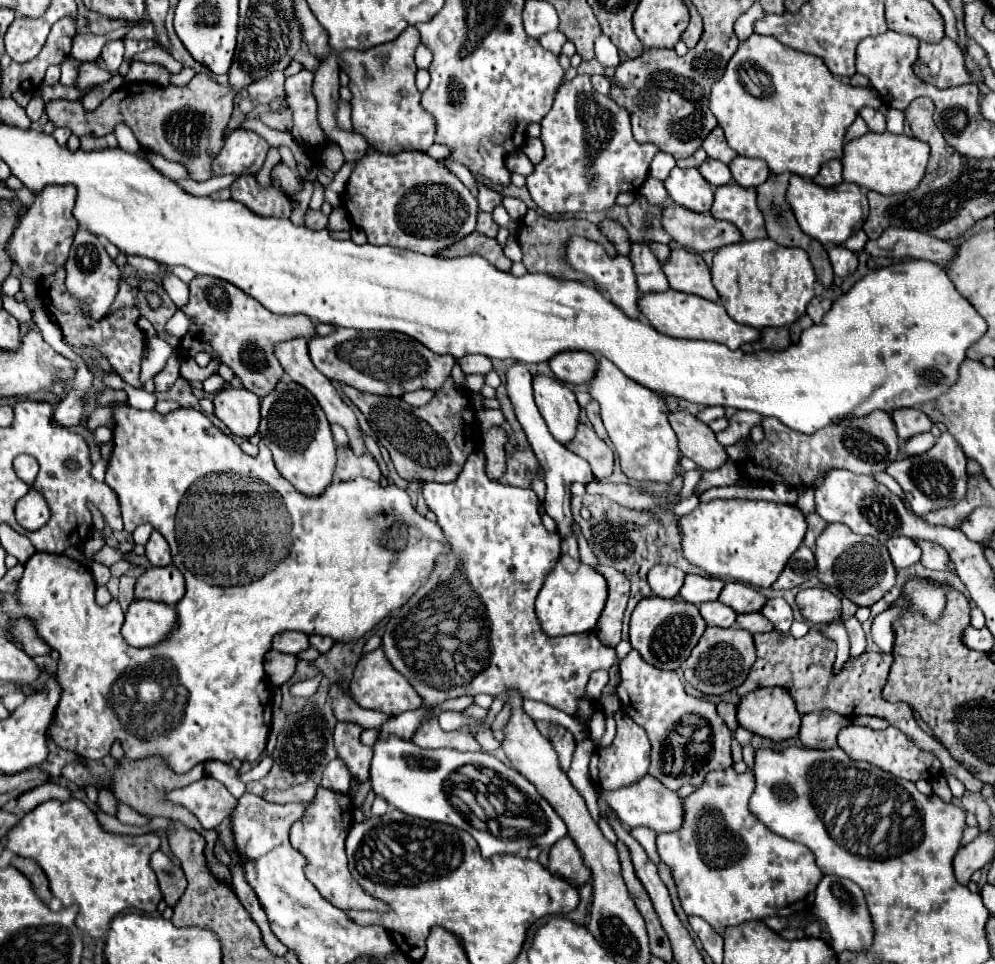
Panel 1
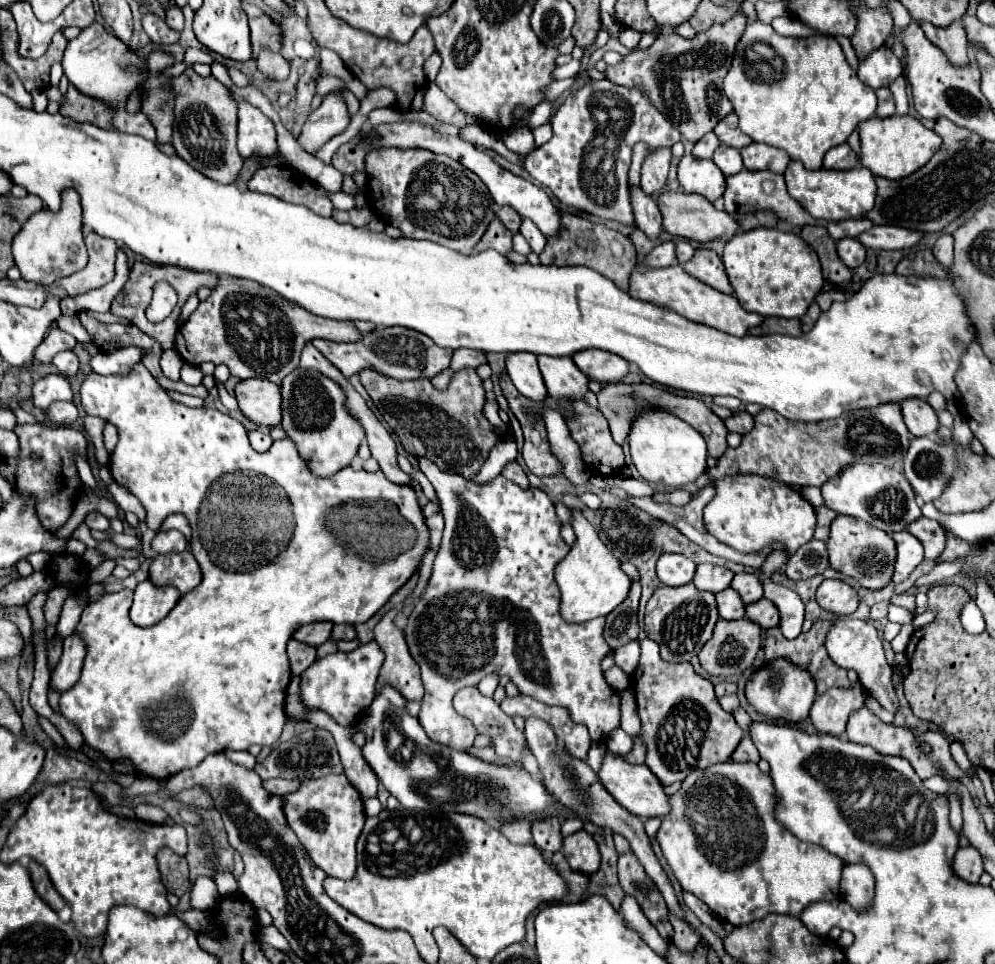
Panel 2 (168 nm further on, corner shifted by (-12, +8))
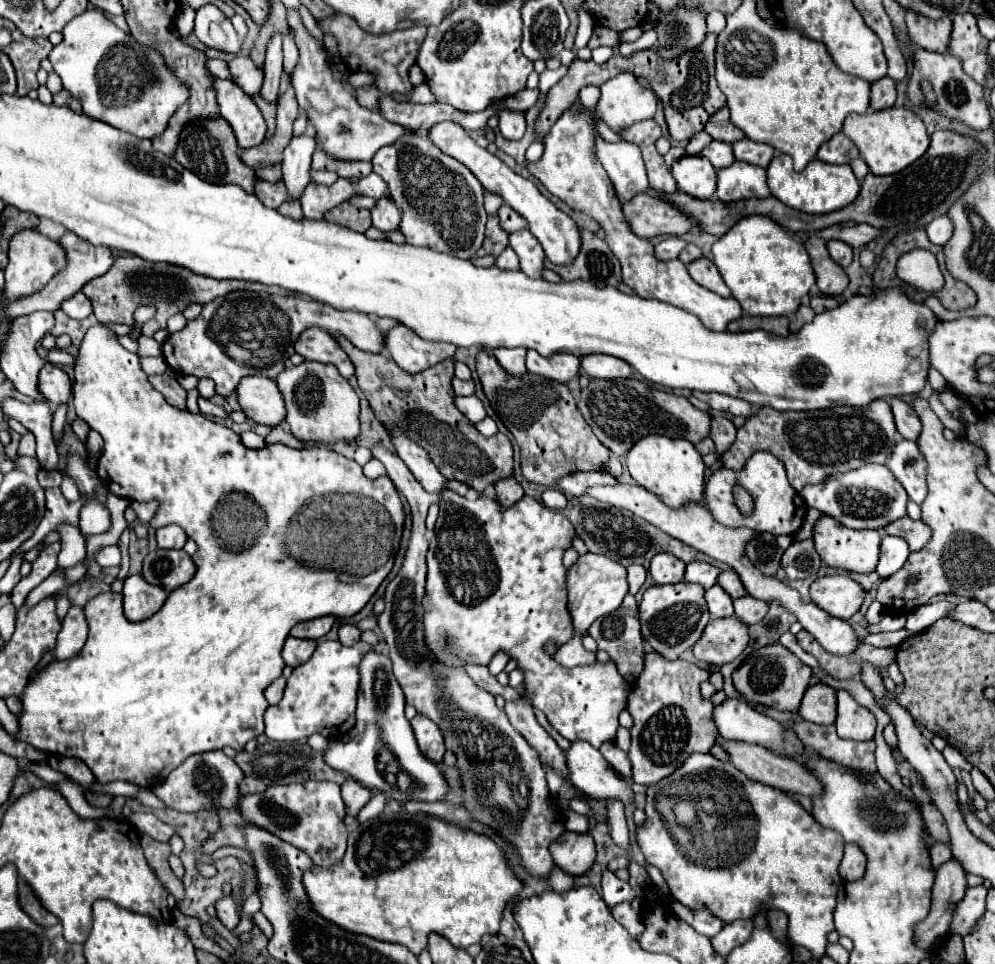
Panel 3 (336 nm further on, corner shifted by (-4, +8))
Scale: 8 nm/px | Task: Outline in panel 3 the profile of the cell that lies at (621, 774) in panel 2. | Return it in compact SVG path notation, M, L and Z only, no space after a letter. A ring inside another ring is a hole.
M574 742L566 752L570 782L582 790L586 796L608 802L620 800L624 806L636 802L636 794L622 774L618 774L600 750L592 748L588 742Z

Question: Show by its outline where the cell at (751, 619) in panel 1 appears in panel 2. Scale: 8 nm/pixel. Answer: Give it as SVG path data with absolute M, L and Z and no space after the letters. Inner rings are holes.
M766 598L748 604L746 606L746 618L754 620L756 624L760 624L760 628L764 628L764 630L768 630L772 626L778 626L778 620L780 620L778 608Z

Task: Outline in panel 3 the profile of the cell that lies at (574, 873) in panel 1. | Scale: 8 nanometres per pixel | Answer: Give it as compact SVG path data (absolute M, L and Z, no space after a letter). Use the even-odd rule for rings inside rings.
M564 832L558 840L552 842L550 854L566 874L582 876L592 868L596 858L596 848L590 834Z

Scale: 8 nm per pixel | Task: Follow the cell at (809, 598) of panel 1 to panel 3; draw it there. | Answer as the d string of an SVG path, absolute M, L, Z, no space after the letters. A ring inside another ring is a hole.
M824 576L816 578L810 586L810 596L816 606L828 614L848 620L854 612L860 610L866 592L850 576Z

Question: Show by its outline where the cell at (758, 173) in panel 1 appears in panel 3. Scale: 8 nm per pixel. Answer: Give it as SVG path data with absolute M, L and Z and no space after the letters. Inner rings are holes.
M748 138L732 144L734 146L734 156L740 162L748 162L748 164L756 164L760 168L768 168L772 156L774 156L774 148L768 144L758 144L752 142Z

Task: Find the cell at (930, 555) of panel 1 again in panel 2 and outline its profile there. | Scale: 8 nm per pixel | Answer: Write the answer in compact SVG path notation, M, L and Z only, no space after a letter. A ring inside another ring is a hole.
M922 516L920 520L908 524L906 532L910 532L912 536L916 536L922 542L924 552L926 552L926 560L936 560L946 546L944 528L936 520Z

